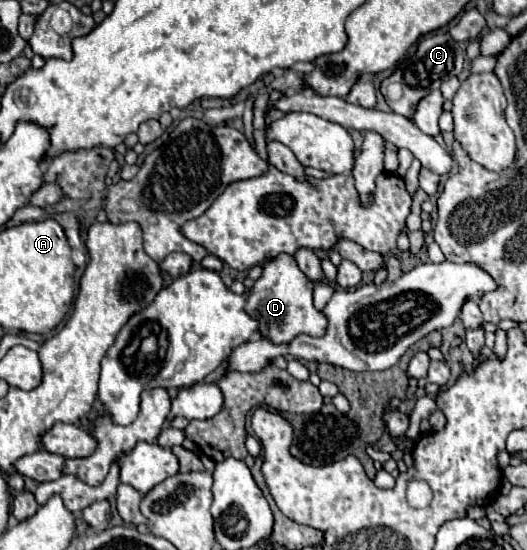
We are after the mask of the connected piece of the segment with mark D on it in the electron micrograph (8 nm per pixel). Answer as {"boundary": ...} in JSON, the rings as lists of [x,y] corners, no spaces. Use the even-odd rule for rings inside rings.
{"boundary":[[[279,254],[263,266],[263,274],[255,280],[247,296],[245,312],[259,322],[259,334],[267,336],[273,344],[289,344],[295,336],[323,336],[327,318],[313,306],[313,282],[299,270],[293,256]]]}

